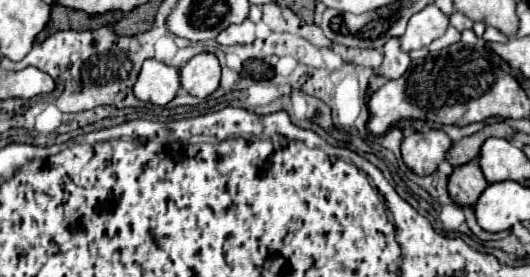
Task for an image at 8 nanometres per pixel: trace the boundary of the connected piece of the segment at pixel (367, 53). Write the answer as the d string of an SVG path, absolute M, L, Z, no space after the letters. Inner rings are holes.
M334 45L330 47L334 53L338 53L344 61L354 63L354 65L364 65L364 67L380 67L382 63L382 51L378 49L350 49L344 45Z

